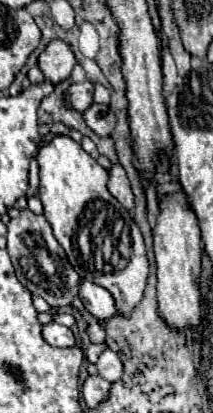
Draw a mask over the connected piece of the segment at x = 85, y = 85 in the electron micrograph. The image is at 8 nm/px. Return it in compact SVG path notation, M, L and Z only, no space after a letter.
M85 79L83 83L71 83L65 93L65 105L71 111L83 113L93 103L93 83Z

